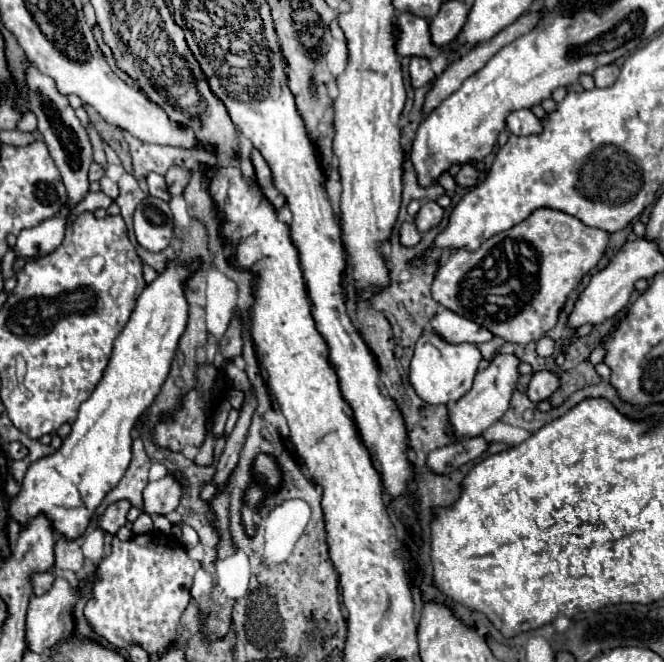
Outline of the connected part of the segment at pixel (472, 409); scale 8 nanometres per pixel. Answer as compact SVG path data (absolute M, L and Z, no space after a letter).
M497 354L489 368L479 370L473 380L473 388L449 408L449 420L453 424L453 434L457 440L473 438L485 432L491 424L501 420L501 416L507 412L513 392L517 390L519 382L519 358L515 354Z

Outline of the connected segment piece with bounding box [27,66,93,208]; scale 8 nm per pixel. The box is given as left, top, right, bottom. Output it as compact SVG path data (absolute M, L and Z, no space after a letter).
M29 66L29 70L27 70L27 86L29 86L29 94L27 94L29 108L31 108L31 112L37 114L39 132L43 134L45 144L49 148L49 154L55 160L55 164L57 164L57 168L59 168L59 172L63 176L65 188L69 192L69 204L67 206L73 208L73 204L77 204L89 192L87 170L89 170L89 164L93 162L91 142L87 138L85 128L79 124L79 120L75 116L75 110L69 106L67 98L63 94L59 94L55 82L49 76L41 74L35 66Z

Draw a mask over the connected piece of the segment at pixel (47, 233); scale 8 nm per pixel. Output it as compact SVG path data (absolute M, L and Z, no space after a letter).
M65 206L61 210L61 216L55 216L53 220L45 220L45 224L39 224L37 228L27 228L17 236L14 247L16 256L41 258L53 252L65 234L65 218L69 214L69 208Z

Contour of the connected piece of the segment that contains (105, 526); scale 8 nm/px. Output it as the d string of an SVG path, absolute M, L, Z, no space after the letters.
M119 500L115 504L111 504L105 514L99 520L99 528L111 534L117 534L117 530L127 522L127 512L131 510L129 500Z

